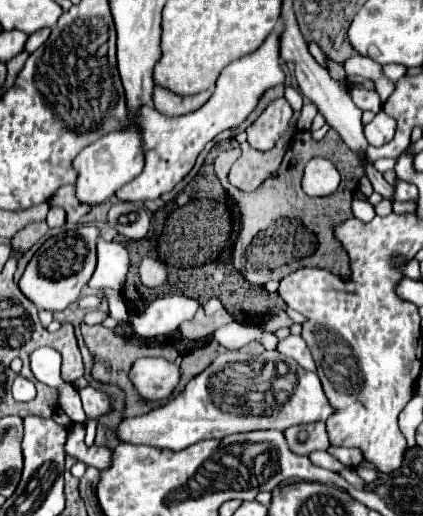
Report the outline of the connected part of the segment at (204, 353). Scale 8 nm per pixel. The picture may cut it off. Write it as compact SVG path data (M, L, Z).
M213 341L209 345L205 345L205 347L201 347L201 349L195 349L193 353L185 355L183 361L181 361L181 381L175 387L173 395L181 393L181 389L189 383L189 379L199 375L215 359L215 355L219 355L219 345L213 343Z

